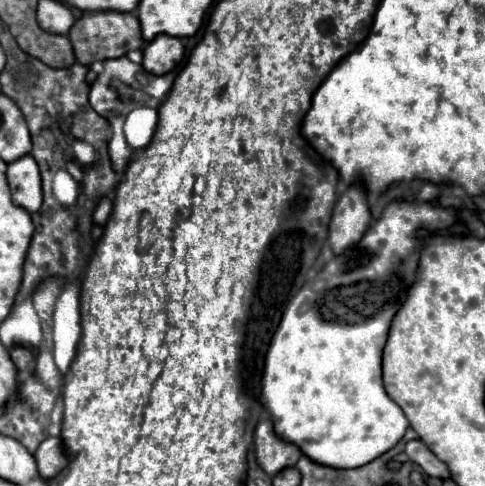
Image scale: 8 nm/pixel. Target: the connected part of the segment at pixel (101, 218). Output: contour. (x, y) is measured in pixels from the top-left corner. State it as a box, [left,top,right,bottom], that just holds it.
[94,197,112,225]

